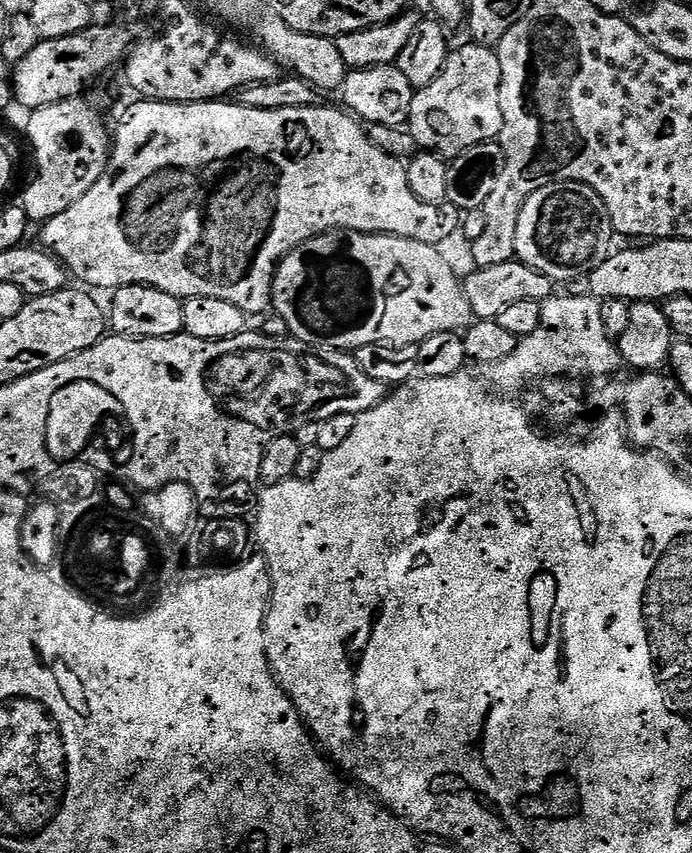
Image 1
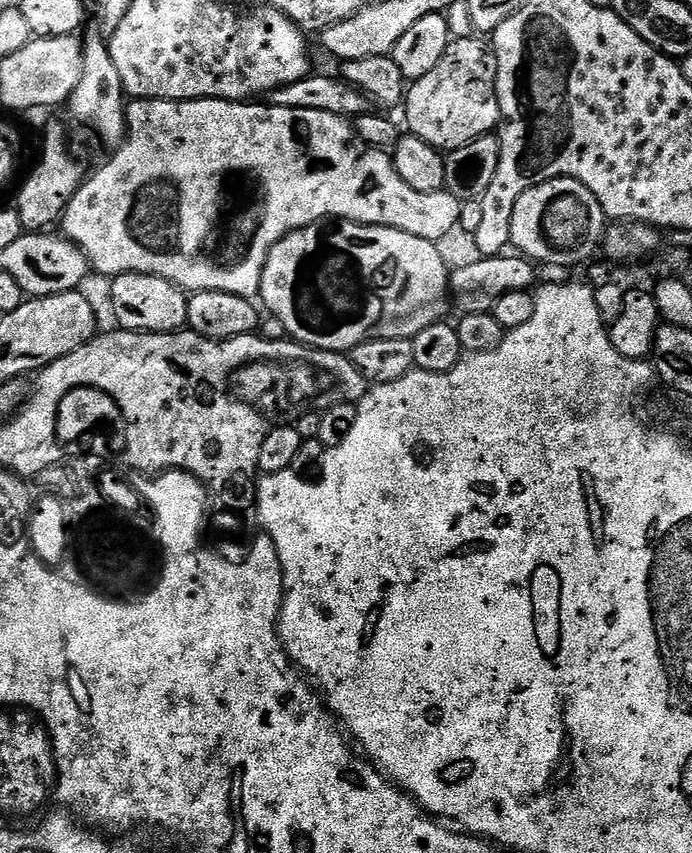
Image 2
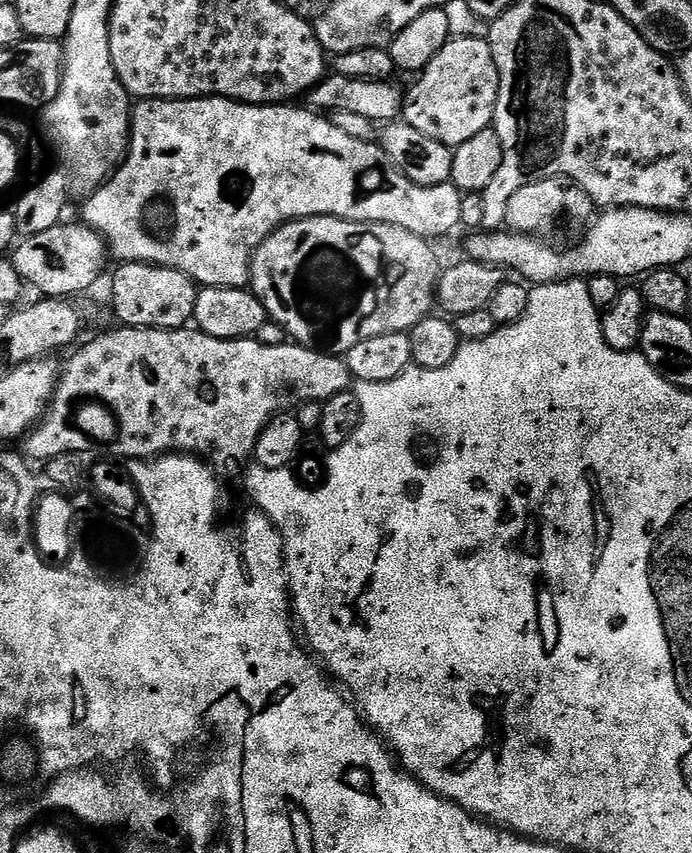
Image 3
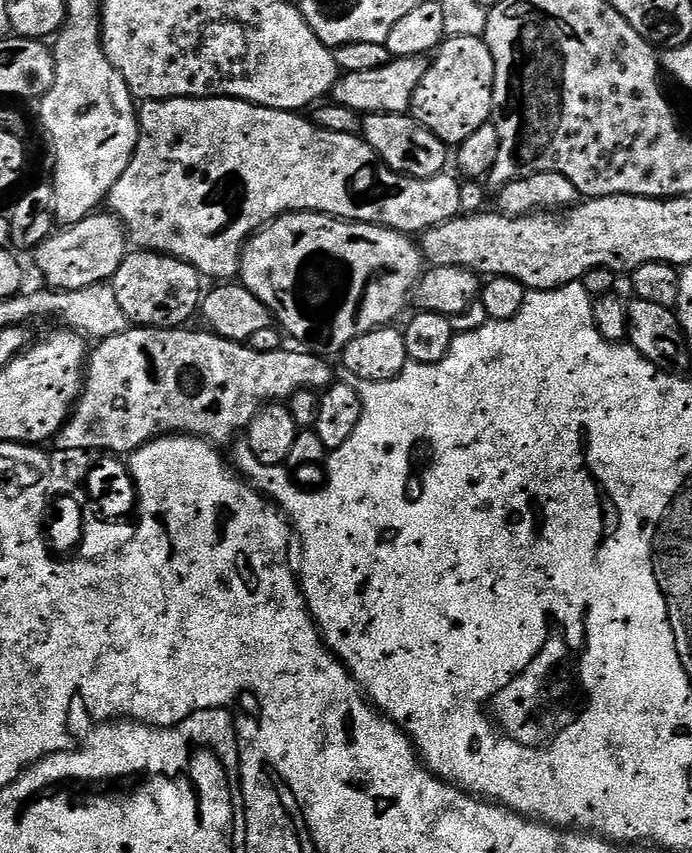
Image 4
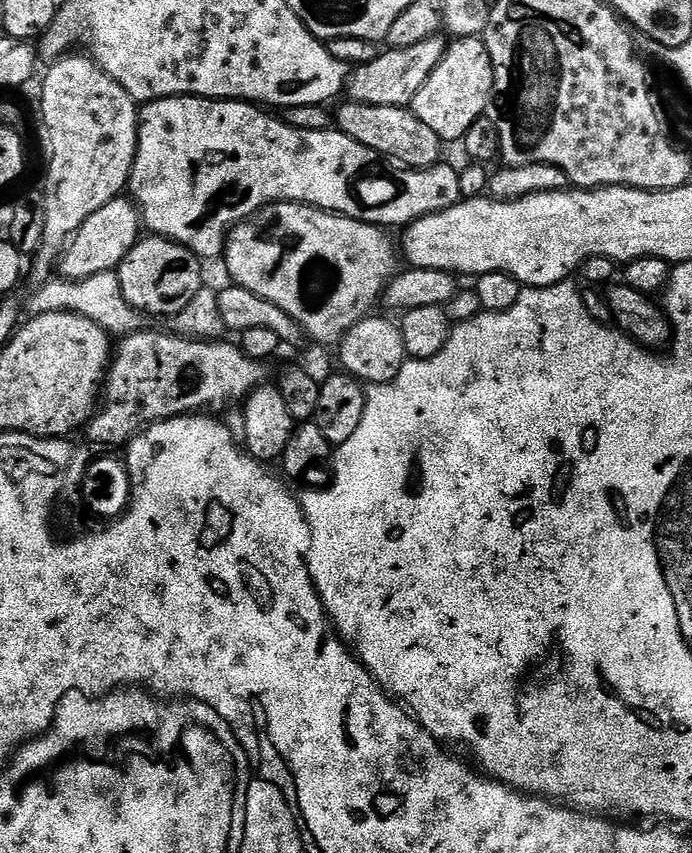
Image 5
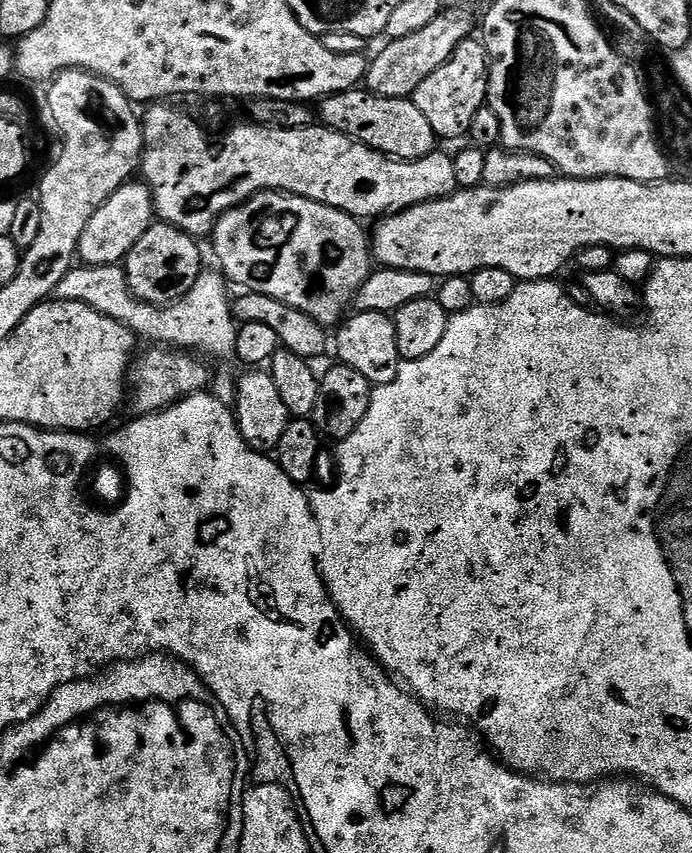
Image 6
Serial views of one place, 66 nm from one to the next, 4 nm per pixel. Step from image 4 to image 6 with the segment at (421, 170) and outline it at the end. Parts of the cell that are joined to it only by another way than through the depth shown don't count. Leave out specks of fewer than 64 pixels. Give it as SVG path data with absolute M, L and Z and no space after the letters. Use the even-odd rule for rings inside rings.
M367 90L339 92L319 101L318 120L323 127L333 128L343 136L349 136L359 144L373 148L394 160L426 158L426 154L435 152L438 148L438 137L434 130L430 130L430 122L426 122L422 110L414 106L411 98L386 98L375 96Z

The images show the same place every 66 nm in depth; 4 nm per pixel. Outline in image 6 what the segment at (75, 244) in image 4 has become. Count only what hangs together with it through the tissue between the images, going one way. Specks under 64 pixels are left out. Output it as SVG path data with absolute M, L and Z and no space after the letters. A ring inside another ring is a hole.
M143 182L123 184L86 222L86 230L82 230L78 260L81 265L106 266L120 264L127 257L128 251L146 234L148 227L154 223L152 192Z

